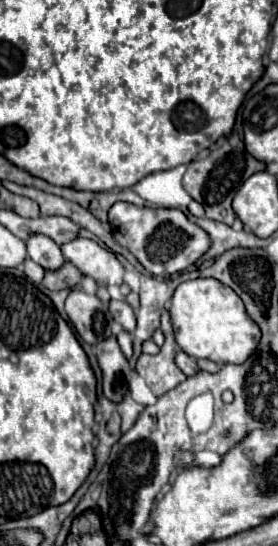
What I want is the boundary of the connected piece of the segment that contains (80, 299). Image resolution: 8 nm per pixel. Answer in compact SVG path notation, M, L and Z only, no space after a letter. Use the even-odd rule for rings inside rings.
M71 290L71 294L65 300L65 310L69 320L73 322L73 326L77 328L79 336L87 342L87 344L97 344L101 342L101 338L95 334L93 330L93 316L97 312L105 312L107 308L103 306L103 302L97 296L89 296L83 290Z

